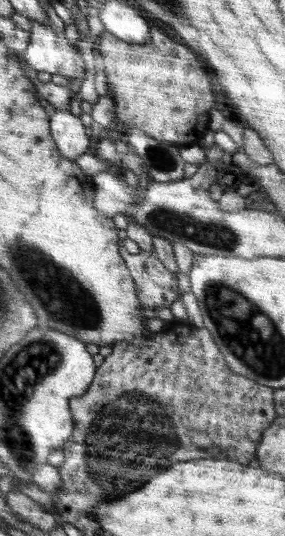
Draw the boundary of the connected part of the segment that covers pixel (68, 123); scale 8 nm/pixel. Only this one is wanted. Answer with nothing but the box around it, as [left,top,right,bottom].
[50,109,91,161]

